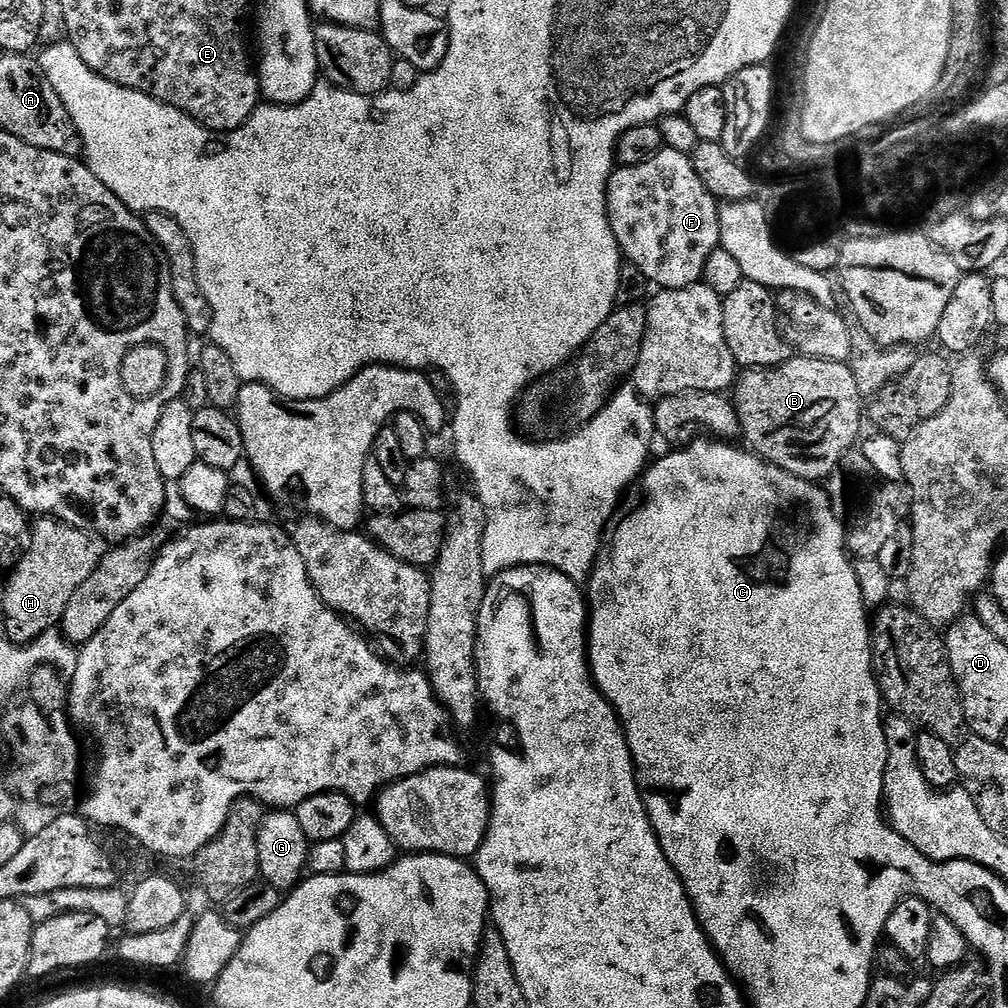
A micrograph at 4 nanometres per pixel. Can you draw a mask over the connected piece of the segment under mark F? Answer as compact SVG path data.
M670 147L642 166L613 171L608 183L608 217L623 259L638 266L649 285L660 290L701 283L706 258L720 247L720 204L706 190L691 159Z

